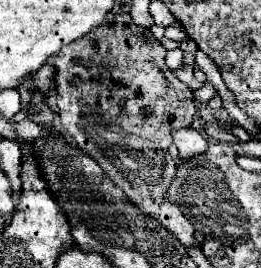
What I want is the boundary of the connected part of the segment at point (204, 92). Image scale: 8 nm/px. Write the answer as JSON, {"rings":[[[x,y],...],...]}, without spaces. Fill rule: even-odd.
{"rings":[[[205,83],[205,85],[198,90],[192,91],[193,97],[200,101],[207,103],[211,98],[213,98],[217,92],[215,88],[209,83]]]}

